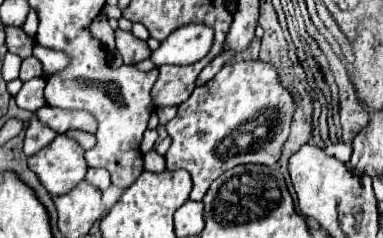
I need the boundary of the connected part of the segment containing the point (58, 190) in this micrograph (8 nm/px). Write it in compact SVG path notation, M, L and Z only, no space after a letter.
M59 134L59 136L53 140L51 146L43 148L39 154L35 154L35 156L29 158L29 168L41 178L43 186L45 186L53 196L63 196L63 194L67 194L67 192L71 192L71 188L75 188L77 184L81 184L81 182L85 180L87 162L83 160L83 152L85 152L85 150L83 150L75 140L71 140L71 138Z

